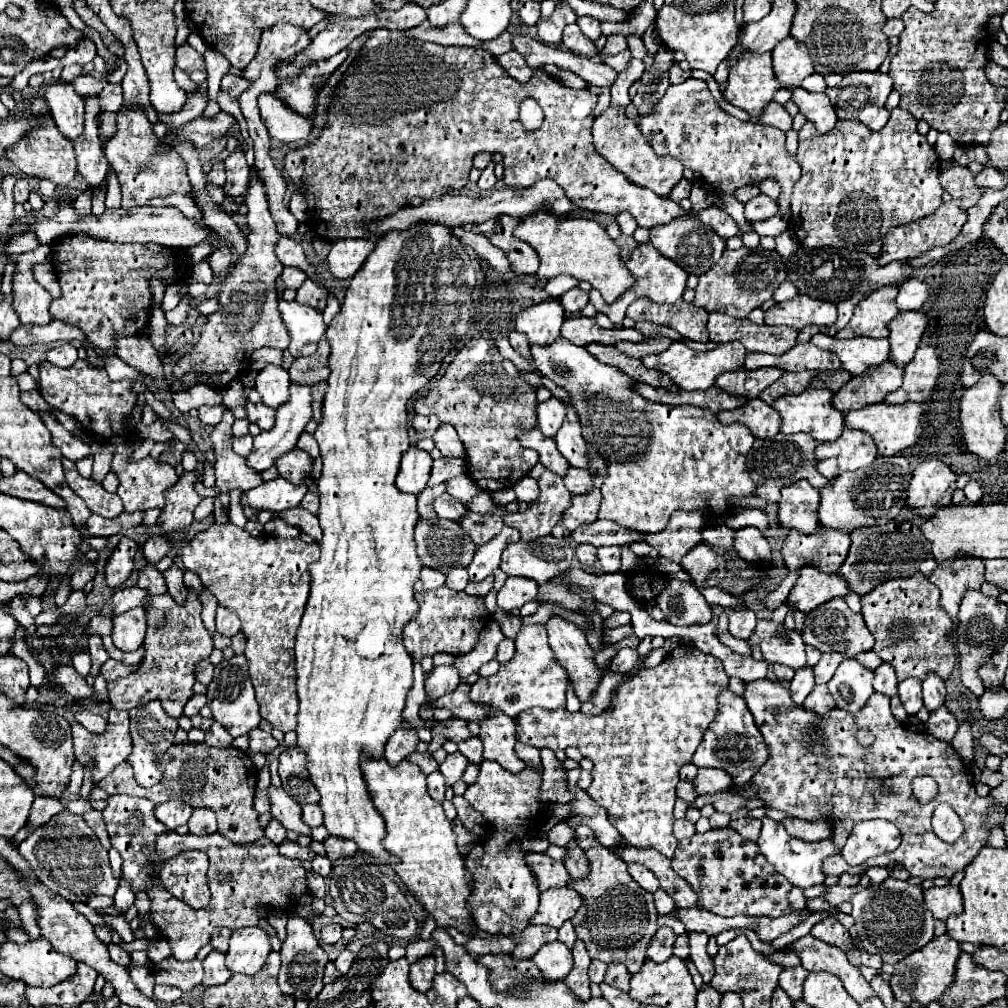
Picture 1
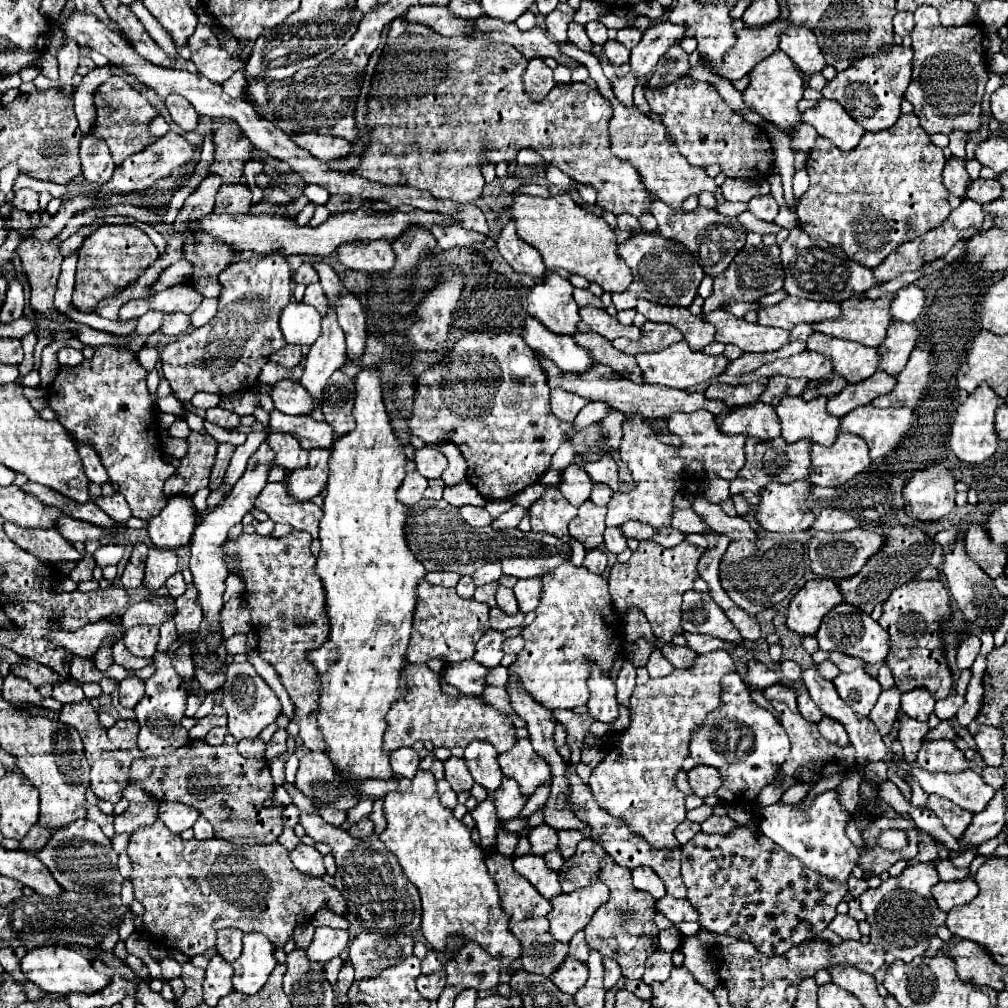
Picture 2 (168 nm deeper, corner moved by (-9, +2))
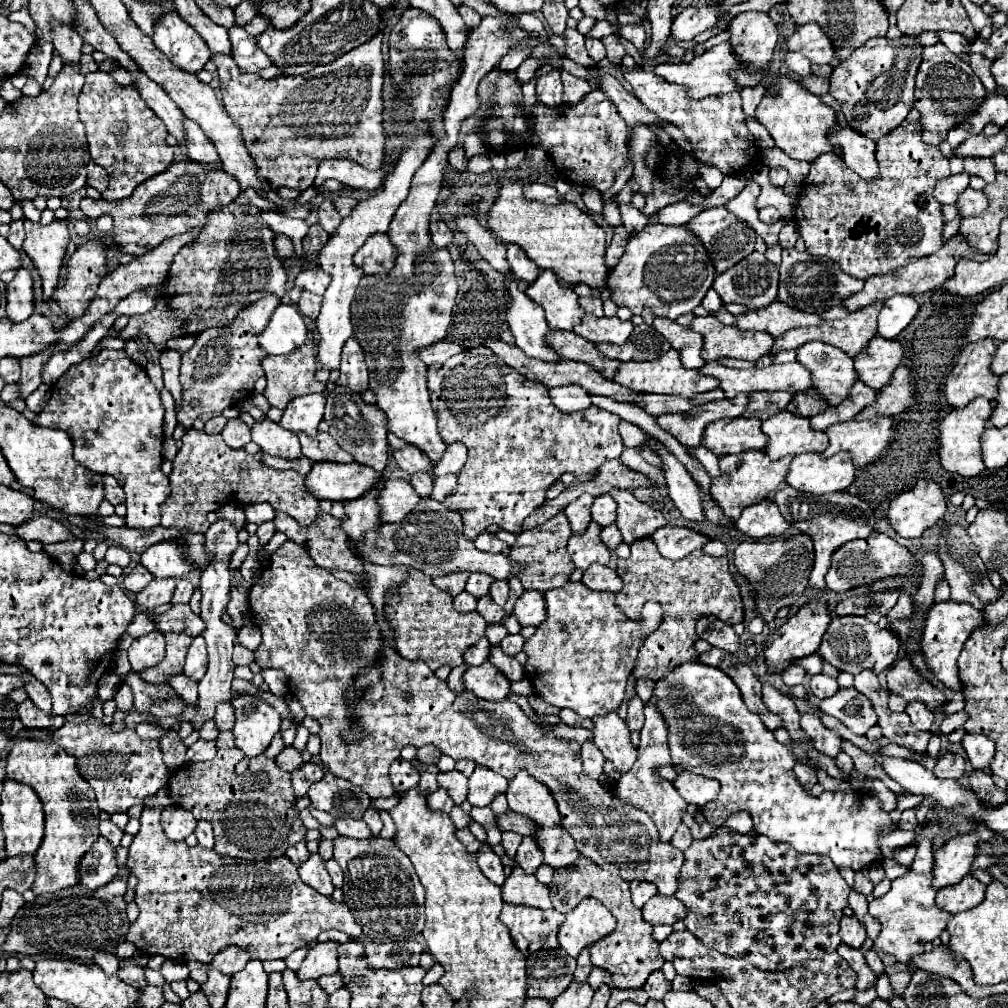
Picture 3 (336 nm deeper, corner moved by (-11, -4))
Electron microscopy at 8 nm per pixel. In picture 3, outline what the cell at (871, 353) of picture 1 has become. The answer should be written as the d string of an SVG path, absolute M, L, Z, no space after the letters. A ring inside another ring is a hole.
M810 341L796 349L796 361L812 375L812 387L828 405L838 405L856 383L856 369L852 357L838 347Z

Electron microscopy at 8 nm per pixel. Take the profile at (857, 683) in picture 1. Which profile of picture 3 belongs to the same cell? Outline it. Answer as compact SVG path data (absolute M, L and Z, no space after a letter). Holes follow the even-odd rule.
M854 687L838 689L836 695L832 695L832 699L820 701L820 711L836 717L856 735L866 735L866 731L874 727L878 721L870 699L856 691Z

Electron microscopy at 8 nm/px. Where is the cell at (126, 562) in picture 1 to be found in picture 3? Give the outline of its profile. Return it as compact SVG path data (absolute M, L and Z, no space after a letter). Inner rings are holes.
M136 565L136 567L122 579L122 585L124 585L126 591L138 593L138 591L142 591L150 581L152 581L152 575L148 573L148 569L144 569L142 565Z

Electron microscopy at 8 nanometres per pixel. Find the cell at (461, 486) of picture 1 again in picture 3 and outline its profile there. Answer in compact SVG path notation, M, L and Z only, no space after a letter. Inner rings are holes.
M452 443L448 445L442 461L436 465L434 473L440 477L440 475L446 475L446 473L458 473L466 463L466 447L462 443Z

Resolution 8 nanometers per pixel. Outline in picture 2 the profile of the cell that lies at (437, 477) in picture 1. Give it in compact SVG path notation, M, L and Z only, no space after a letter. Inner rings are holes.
M432 447L418 449L414 461L416 461L418 471L426 479L438 479L446 471L446 457L442 457L442 453L438 449L432 449Z

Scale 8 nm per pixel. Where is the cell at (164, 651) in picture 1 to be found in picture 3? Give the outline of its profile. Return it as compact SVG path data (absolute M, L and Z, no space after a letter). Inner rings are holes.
M122 685L120 691L116 693L114 701L116 701L116 705L118 705L120 711L128 713L128 711L132 709L132 705L134 705L134 703L132 703L132 691L130 691L130 687L128 687L128 685Z

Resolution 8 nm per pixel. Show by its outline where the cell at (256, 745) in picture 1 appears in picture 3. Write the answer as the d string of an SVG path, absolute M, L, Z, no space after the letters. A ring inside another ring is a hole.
M284 747L284 751L276 757L276 763L280 769L284 771L296 771L304 765L304 759L302 759L302 753L294 747Z

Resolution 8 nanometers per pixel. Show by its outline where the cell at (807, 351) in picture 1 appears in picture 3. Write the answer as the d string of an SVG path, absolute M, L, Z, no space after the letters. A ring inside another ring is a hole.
M718 361L706 363L700 367L702 375L716 377L720 381L720 389L726 399L734 399L738 393L754 393L754 391L808 391L812 387L810 371L806 371L800 363L784 363L770 365L764 369L730 369L720 365Z

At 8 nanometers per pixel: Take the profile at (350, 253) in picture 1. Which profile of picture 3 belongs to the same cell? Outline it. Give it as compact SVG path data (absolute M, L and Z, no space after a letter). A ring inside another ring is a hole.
M374 233L358 249L353 261L366 275L386 273L394 267L396 247L392 245L386 233Z

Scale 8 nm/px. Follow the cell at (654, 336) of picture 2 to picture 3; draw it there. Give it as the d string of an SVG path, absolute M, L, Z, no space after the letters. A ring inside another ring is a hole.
M646 323L636 325L632 335L628 337L628 343L624 343L622 347L608 343L598 343L596 347L608 359L618 361L652 361L670 349L668 341Z

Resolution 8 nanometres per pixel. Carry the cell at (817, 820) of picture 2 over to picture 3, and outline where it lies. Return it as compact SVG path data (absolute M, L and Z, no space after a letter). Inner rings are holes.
M696 661L682 663L672 673L656 681L652 697L656 699L656 707L658 711L662 711L664 721L668 723L668 747L670 747L672 765L682 767L684 771L712 777L720 783L718 797L700 809L704 819L712 827L724 825L732 813L744 809L752 815L754 827L758 833L774 841L784 841L800 853L828 855L838 869L850 867L854 871L860 871L884 859L880 853L878 837L880 833L896 831L898 823L894 823L890 815L880 807L882 803L878 801L878 797L874 797L866 789L824 791L822 799L812 797L810 791L806 791L798 783L792 771L792 767L796 765L796 755L792 755L792 751L786 745L774 739L772 731L764 727L760 715L748 711L736 683L724 671L712 669Z

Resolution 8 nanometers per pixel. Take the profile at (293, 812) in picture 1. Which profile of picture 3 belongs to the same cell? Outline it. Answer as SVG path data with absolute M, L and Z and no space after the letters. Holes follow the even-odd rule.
M334 839L334 859L344 869L344 903L370 941L416 939L424 929L424 887L410 859L390 839ZM406 903L406 905L398 905Z

